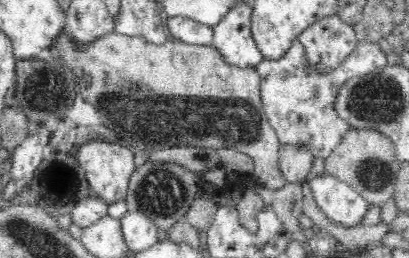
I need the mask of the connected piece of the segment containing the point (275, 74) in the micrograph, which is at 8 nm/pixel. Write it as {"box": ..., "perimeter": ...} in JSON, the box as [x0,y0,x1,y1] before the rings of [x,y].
{"box":[258,38,388,159],"perimeter":[[[299,38],[293,40],[282,58],[263,58],[258,63],[262,112],[275,131],[281,148],[297,146],[313,158],[325,159],[340,145],[352,127],[335,109],[345,83],[355,77],[365,78],[382,72],[388,65],[387,55],[376,43],[359,41],[355,48],[339,67],[326,75],[305,74],[305,48]]]}

